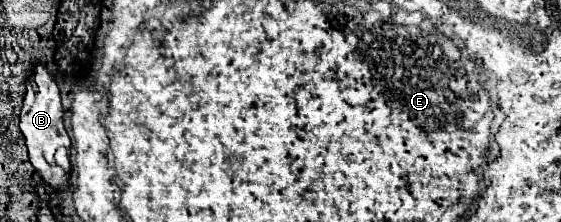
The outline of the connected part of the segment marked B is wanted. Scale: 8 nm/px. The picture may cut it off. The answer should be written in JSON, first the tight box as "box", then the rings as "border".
{"box":[21,63,71,189],"border":[[[37,63],[31,77],[27,79],[27,91],[25,91],[25,101],[23,101],[23,109],[21,109],[21,133],[25,137],[25,145],[29,151],[29,159],[33,163],[33,167],[39,171],[39,175],[43,177],[45,183],[49,183],[53,189],[63,189],[67,187],[67,171],[63,171],[57,163],[55,163],[55,151],[59,147],[67,147],[71,145],[71,139],[63,127],[63,107],[61,107],[61,97],[59,97],[59,87],[53,79],[53,75],[41,65]]]}

